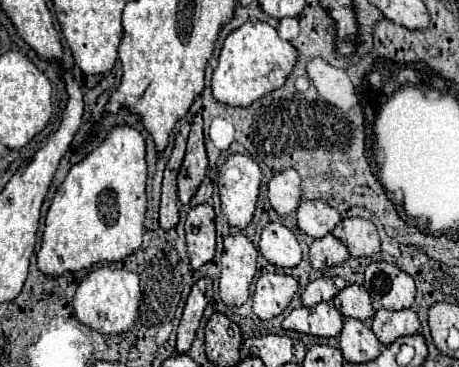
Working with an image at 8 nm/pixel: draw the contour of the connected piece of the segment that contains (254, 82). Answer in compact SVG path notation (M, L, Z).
M245 22L241 28L233 30L221 46L219 64L211 80L213 98L227 106L247 108L257 98L285 84L285 78L293 70L295 58L297 58L295 48L287 40L281 40L273 26L269 26L267 22L257 24Z

